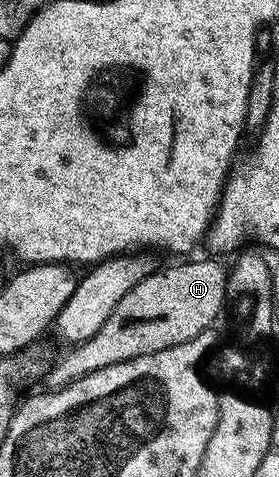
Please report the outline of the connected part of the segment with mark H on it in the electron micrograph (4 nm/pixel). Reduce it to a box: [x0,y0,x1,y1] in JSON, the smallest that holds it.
[67,259,228,381]

